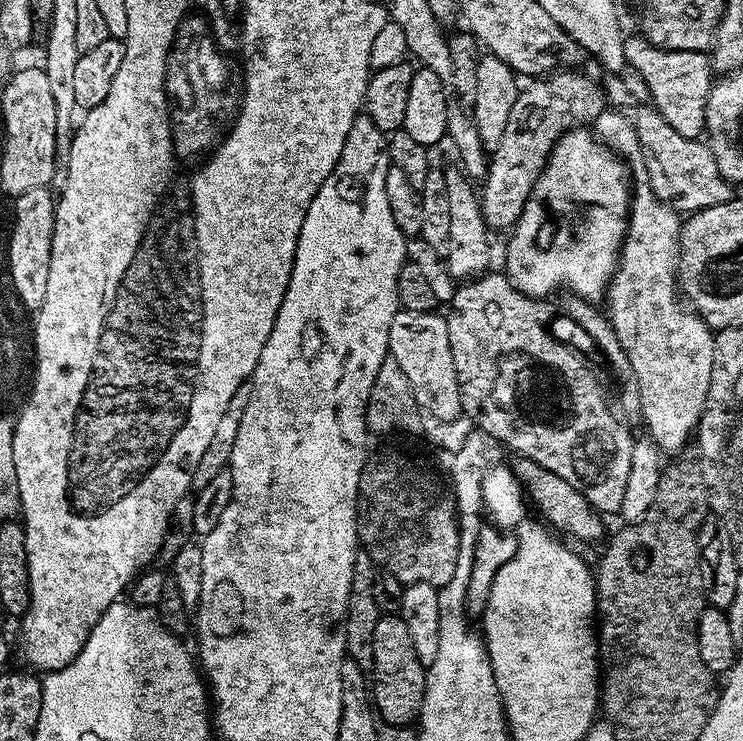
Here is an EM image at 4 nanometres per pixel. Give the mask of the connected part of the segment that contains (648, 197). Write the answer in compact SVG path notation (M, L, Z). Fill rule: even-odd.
M605 110L598 114L594 122L594 132L600 143L611 148L624 161L634 181L630 192L628 233L624 236L624 246L620 249L620 264L616 267L616 273L613 274L612 283L606 293L606 312L611 319L612 329L618 334L618 342L622 342L622 350L626 350L626 358L630 358L631 379L636 380L636 388L640 391L640 410L644 414L644 424L648 427L647 435L661 453L680 454L690 444L700 426L710 390L710 366L714 362L716 338L713 329L705 324L702 317L682 303L682 296L678 291L682 220L674 209L662 203L654 194L650 186L650 174L646 170L642 142L638 140L631 119L620 112L623 111Z

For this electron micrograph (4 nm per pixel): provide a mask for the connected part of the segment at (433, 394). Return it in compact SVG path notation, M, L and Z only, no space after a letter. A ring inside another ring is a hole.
M397 311L394 322L390 322L388 355L402 366L402 374L418 398L422 410L430 410L434 418L453 420L462 413L460 410L460 383L454 370L454 354L450 354L450 334L447 319L436 312Z

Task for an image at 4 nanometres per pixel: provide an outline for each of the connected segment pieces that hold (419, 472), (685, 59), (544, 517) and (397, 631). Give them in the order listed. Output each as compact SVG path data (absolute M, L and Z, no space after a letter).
M384 452L381 456L374 456L365 463L364 473L360 476L360 503L356 518L356 535L359 547L371 558L373 565L377 569L394 574L394 578L398 578L405 586L417 584L418 582L426 582L430 586L434 586L437 590L442 586L446 586L446 582L450 582L450 578L454 578L454 566L458 566L458 554L460 553L460 526L456 515L455 499L449 493L447 496L444 493L443 486L435 484L422 469L415 468L410 461L404 460L402 453Z
M635 34L626 39L625 58L627 67L637 71L649 87L651 107L660 112L682 138L701 139L706 132L706 102L714 83L714 68L709 57L703 52L660 49L642 35Z
M513 455L511 459L510 467L516 476L516 481L524 489L531 507L533 504L540 511L539 519L549 529L555 530L557 533L565 532L565 534L560 534L565 537L574 536L578 540L601 539L600 541L603 541L605 539L605 517L592 508L590 502L586 502L586 498L582 498L582 494L578 494L578 490L574 490L574 486L570 486L570 482L558 478L558 474L546 470L546 466L538 466L538 462L525 456Z
M399 614L381 615L378 626L374 626L372 645L374 658L370 673L370 695L375 711L384 724L411 725L420 715L426 666L418 662L418 654L414 654L414 642L410 642L406 622L402 622Z

